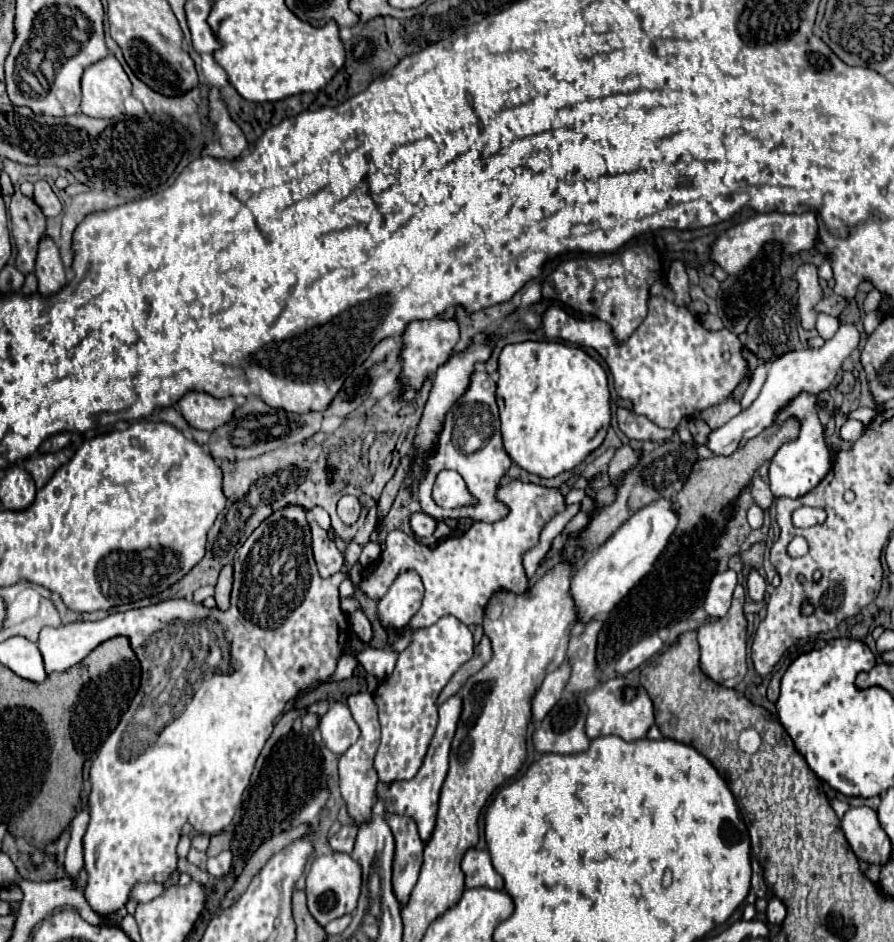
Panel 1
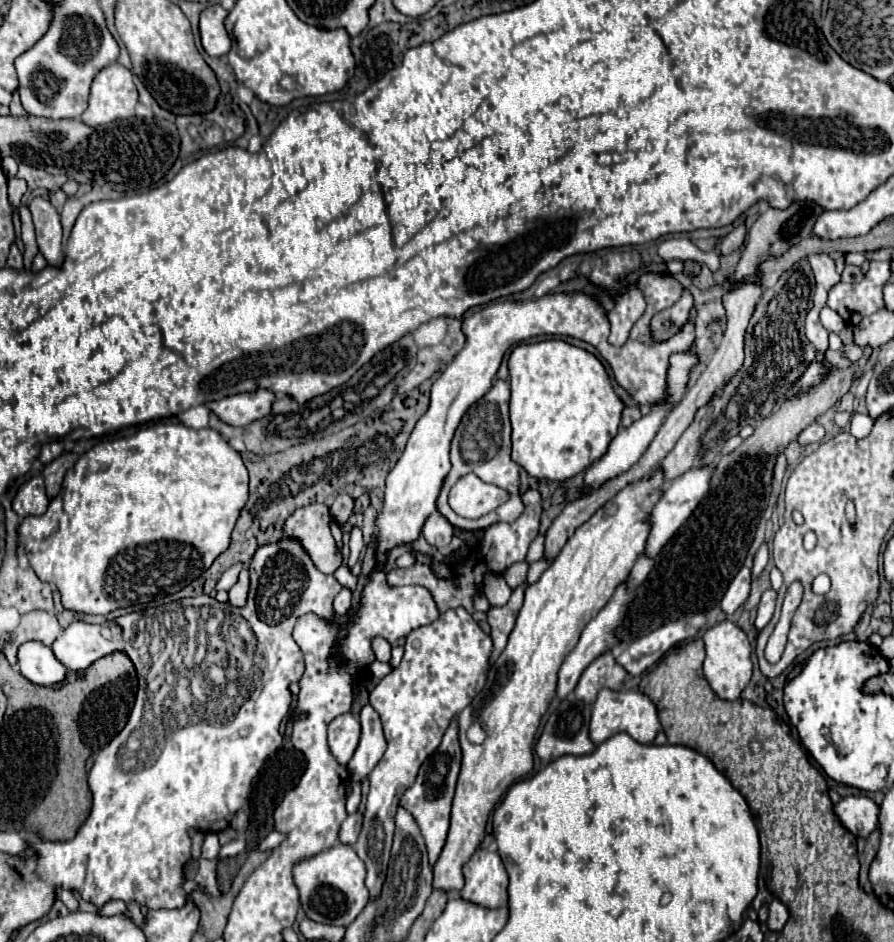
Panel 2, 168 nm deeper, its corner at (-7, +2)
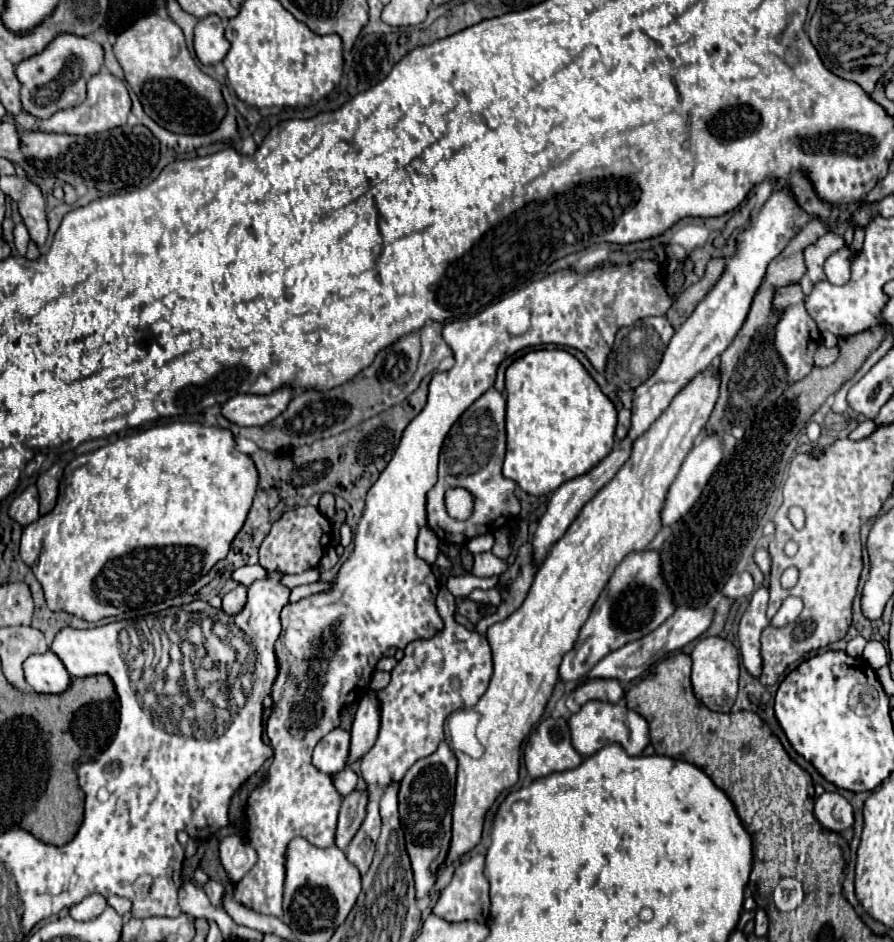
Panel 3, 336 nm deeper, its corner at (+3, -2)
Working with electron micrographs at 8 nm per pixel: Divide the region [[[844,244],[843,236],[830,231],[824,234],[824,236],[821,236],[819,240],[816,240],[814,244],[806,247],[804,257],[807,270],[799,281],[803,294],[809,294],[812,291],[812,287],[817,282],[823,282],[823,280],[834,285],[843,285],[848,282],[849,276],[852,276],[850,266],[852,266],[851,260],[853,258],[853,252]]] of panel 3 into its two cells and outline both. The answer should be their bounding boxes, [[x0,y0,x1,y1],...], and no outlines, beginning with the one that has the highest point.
[[799,231,844,294],[824,246,853,285]]

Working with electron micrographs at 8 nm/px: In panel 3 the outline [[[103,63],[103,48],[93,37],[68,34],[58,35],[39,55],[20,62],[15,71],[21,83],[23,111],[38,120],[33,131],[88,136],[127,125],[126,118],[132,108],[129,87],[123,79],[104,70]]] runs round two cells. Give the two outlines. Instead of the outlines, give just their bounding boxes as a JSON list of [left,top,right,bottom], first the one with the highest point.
[[16,35,104,120],[33,70,132,136]]

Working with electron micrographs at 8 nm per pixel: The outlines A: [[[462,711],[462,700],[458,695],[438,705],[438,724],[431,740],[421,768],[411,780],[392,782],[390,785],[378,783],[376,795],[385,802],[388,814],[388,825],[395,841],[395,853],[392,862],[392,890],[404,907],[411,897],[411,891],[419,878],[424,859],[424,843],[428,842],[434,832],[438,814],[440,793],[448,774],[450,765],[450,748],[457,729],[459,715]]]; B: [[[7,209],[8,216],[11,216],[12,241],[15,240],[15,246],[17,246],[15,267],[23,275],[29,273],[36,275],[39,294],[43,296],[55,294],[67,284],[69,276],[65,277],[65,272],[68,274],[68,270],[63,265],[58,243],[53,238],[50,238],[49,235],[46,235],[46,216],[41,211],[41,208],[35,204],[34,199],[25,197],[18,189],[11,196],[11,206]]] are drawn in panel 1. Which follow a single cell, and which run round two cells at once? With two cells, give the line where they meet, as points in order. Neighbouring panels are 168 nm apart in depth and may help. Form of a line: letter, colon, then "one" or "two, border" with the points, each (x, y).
A: two, border (389, 814), (393, 812), (399, 815), (408, 815), (416, 825), (418, 836), (423, 843)
B: two, border (45, 235), (38, 241), (34, 272)

